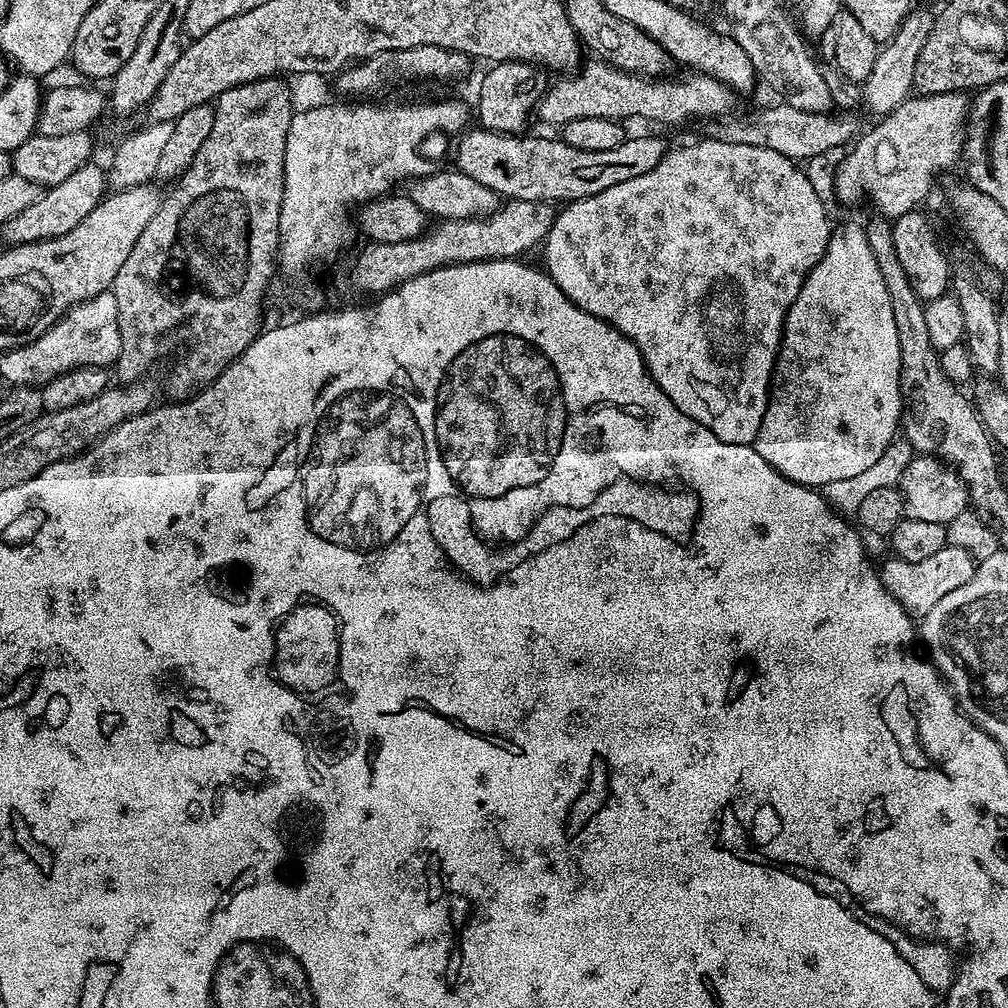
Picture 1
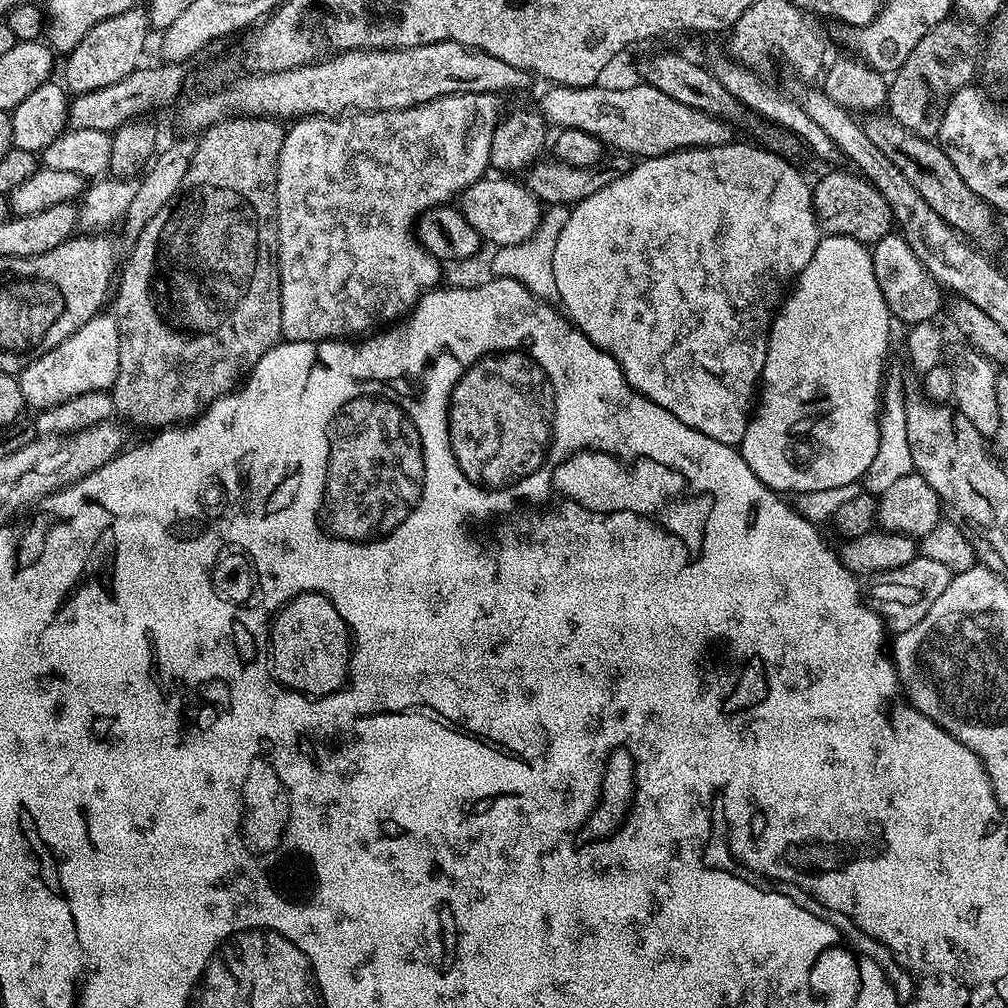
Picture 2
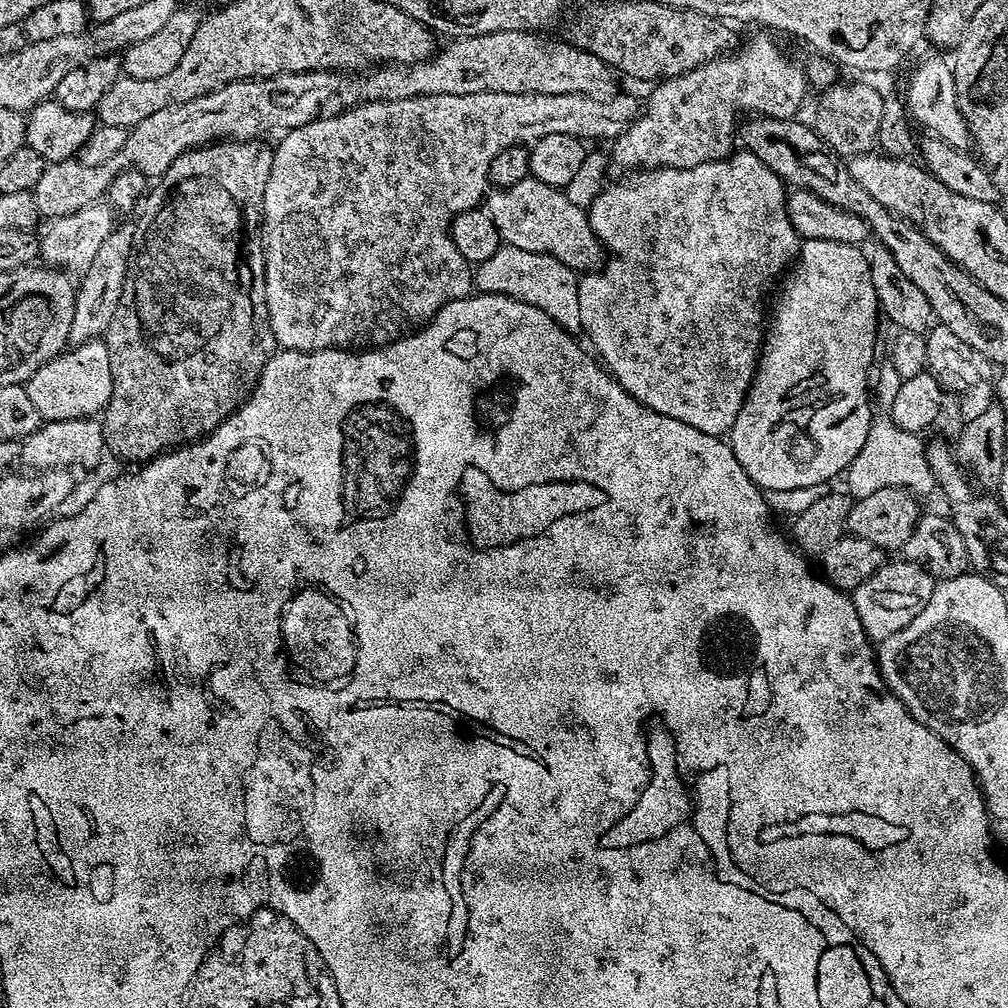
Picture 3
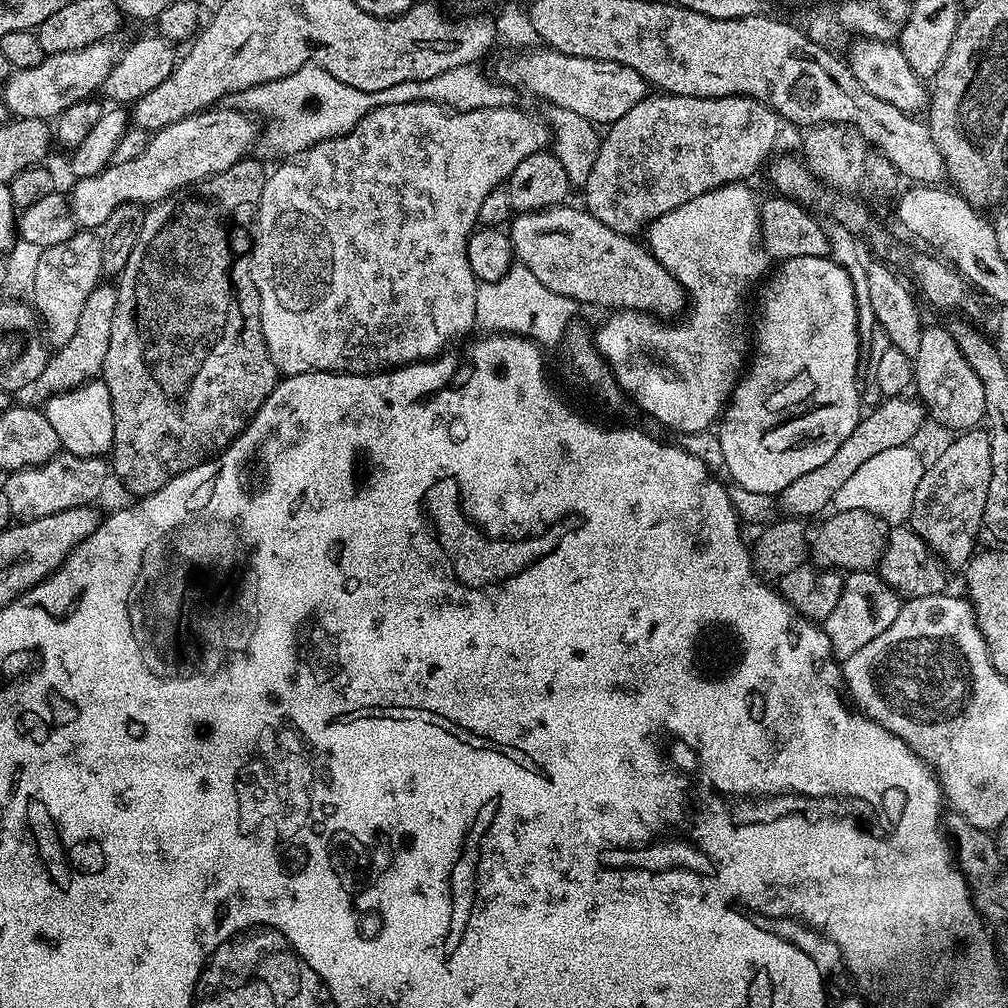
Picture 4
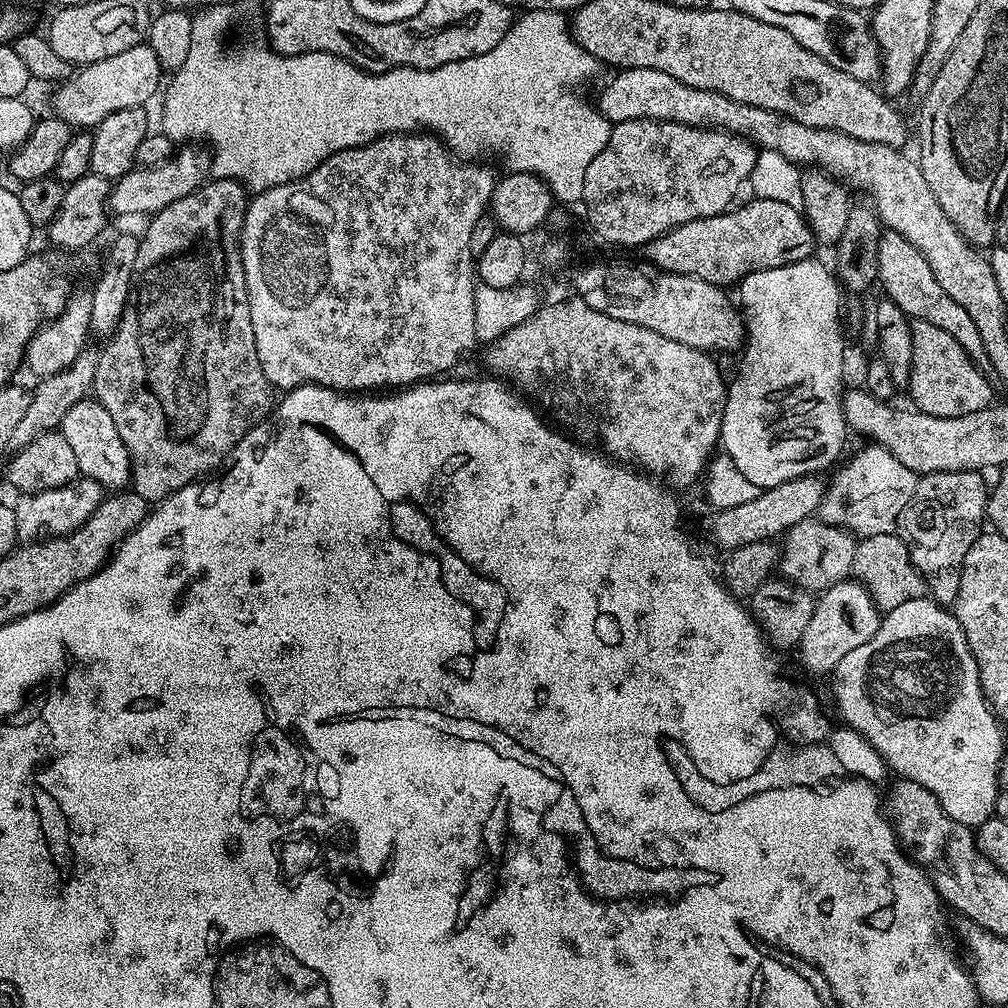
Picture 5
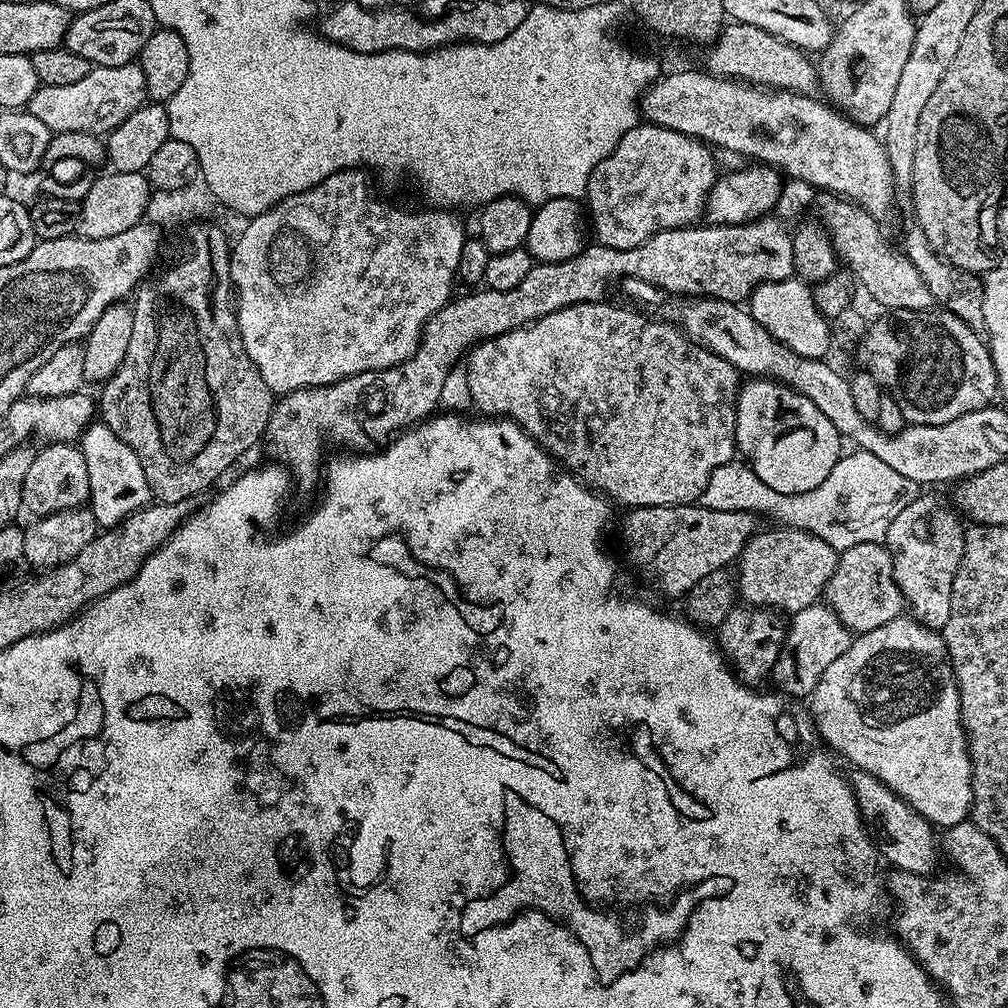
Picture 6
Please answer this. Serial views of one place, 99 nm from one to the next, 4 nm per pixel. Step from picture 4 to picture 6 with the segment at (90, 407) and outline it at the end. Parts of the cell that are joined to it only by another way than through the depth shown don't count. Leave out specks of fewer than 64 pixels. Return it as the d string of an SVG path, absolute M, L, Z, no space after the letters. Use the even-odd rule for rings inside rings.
M102 422L89 424L78 439L78 447L86 460L89 474L89 496L87 503L101 529L107 530L120 525L131 512L144 508L153 499L146 473L139 468L138 454L126 446Z

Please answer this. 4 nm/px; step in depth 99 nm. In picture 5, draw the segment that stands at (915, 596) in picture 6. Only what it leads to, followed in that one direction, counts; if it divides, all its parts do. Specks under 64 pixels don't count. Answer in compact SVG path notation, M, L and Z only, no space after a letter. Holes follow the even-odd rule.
M979 471L930 472L916 481L914 498L902 506L895 531L902 538L910 562L920 572L931 599L945 606L955 605L966 550L982 534L990 505L990 488Z

